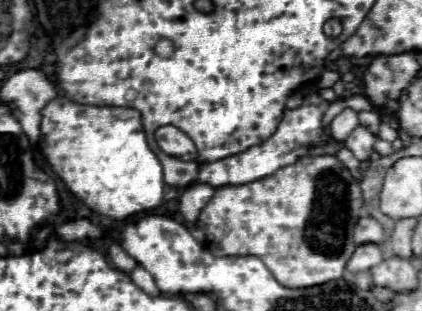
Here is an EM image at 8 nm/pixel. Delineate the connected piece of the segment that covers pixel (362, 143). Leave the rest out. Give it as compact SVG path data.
M358 126L358 128L354 128L352 134L346 138L344 146L350 148L360 162L364 162L364 160L370 158L370 154L372 154L372 144L374 144L374 142L376 142L376 136L374 136L368 128Z

